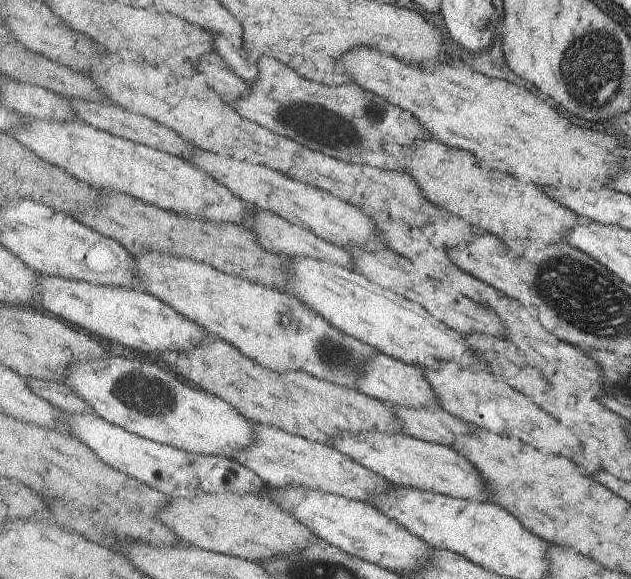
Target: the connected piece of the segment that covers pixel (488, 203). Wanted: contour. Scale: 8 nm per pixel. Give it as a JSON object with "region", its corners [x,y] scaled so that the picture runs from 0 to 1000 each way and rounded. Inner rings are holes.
{"region":[[[655,244],[648,254],[651,261],[645,264],[648,275],[642,282],[642,292],[658,306],[674,340],[693,354],[702,354],[712,371],[731,375],[734,368],[737,382],[765,392],[769,399],[778,399],[800,416],[832,409],[832,418],[845,413],[864,421],[891,421],[899,418],[897,402],[902,397],[914,399],[914,394],[937,382],[933,377],[924,378],[908,361],[881,347],[864,325],[851,318],[823,313],[808,301],[786,294],[762,292],[761,275],[740,259],[713,256],[693,244]]]}

